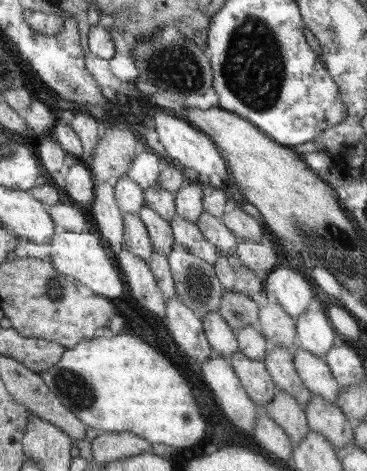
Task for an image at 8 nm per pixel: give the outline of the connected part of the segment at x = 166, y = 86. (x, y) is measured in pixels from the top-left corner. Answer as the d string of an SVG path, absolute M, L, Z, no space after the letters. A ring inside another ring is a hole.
M162 27L160 31L156 31L156 35L152 39L146 41L137 41L134 46L134 65L138 68L138 79L146 79L150 83L154 83L156 87L164 89L164 91L174 91L177 94L186 96L190 93L194 95L204 95L208 89L212 89L212 71L210 71L210 63L202 51L202 47L184 36L176 27Z

